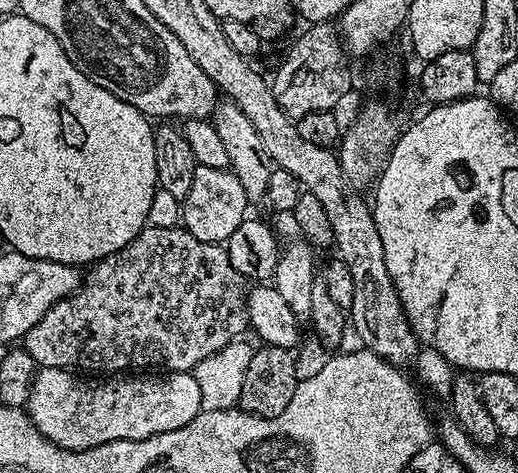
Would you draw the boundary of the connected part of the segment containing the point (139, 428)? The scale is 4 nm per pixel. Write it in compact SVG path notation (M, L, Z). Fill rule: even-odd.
M40 368L35 375L35 382L25 406L25 412L35 424L43 441L57 443L62 449L85 451L93 447L101 447L101 443L113 443L121 439L149 439L153 435L161 435L165 431L177 431L177 427L185 427L189 419L202 413L201 390L197 388L194 372L173 373L162 375L115 375L112 381L95 379L90 385L82 381L70 369Z

